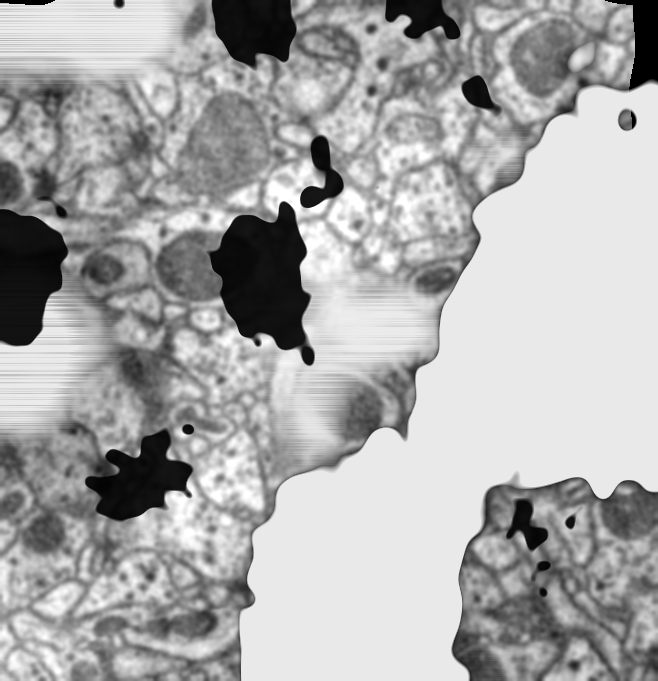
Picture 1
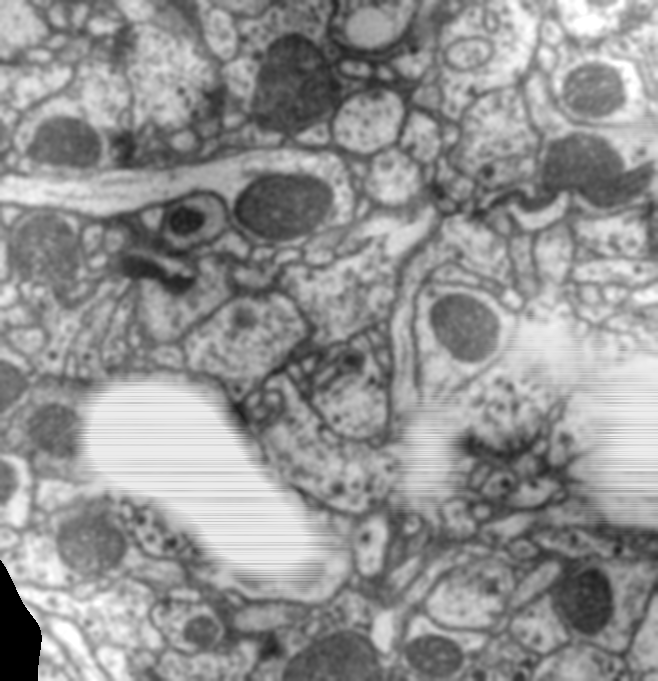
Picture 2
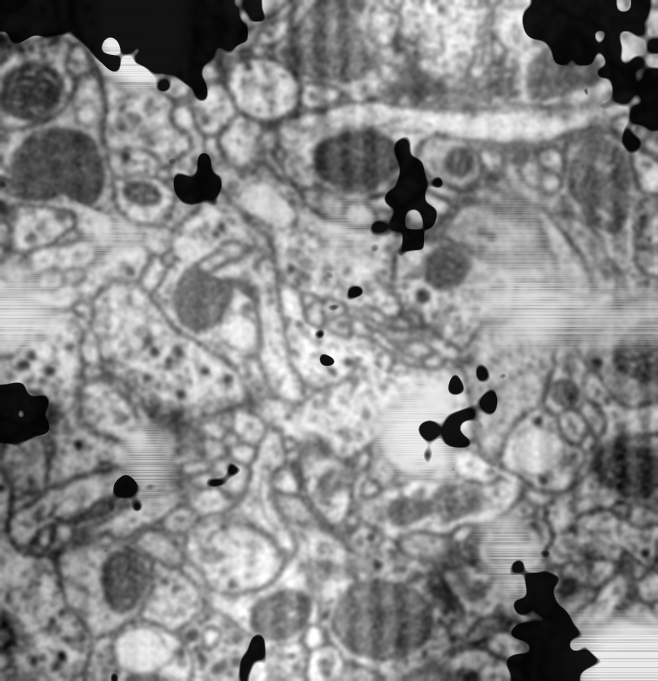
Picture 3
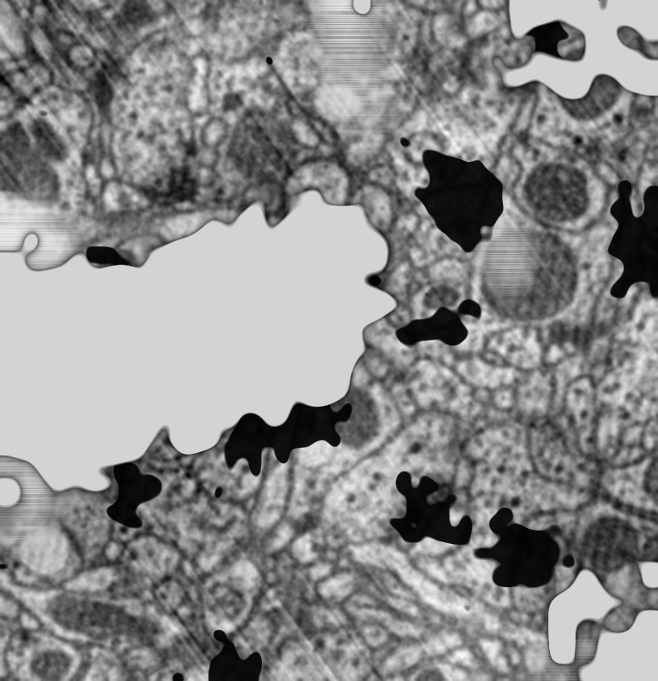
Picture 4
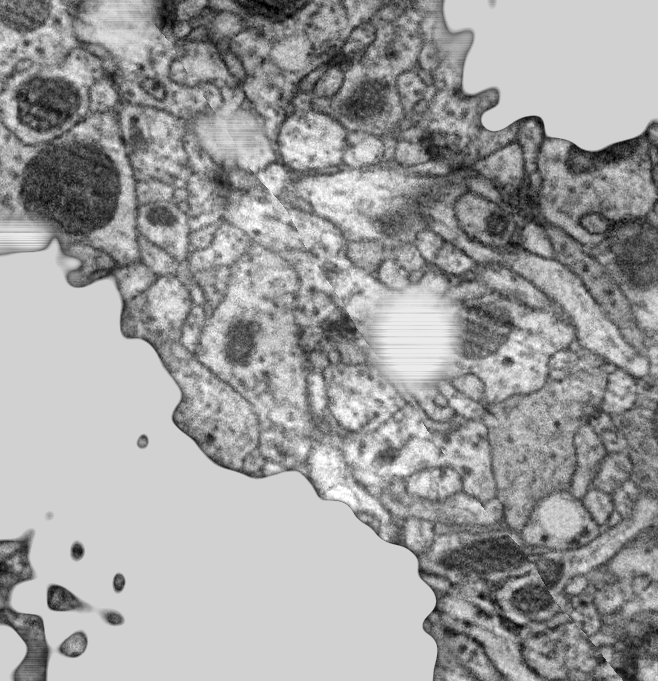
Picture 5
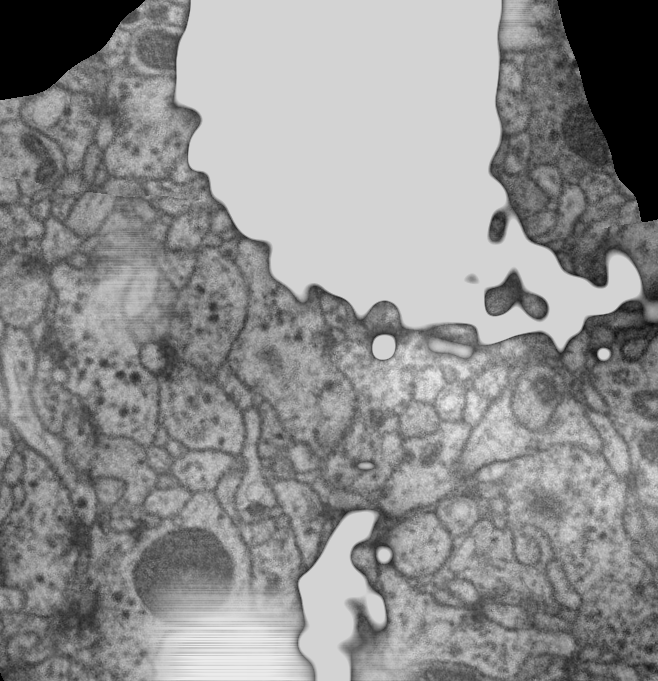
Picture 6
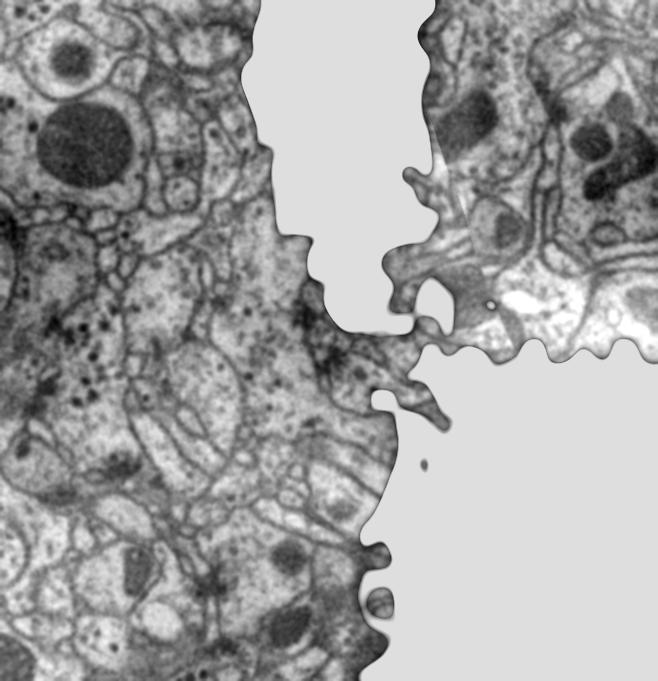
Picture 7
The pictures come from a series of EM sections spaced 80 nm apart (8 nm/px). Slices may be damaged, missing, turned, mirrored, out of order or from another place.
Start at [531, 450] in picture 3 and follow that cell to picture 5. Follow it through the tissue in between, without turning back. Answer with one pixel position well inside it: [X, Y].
[558, 521]

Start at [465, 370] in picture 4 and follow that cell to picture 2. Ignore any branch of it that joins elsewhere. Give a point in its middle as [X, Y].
[634, 274]

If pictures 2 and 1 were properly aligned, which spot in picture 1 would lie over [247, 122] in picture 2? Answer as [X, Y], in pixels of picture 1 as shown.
[177, 178]

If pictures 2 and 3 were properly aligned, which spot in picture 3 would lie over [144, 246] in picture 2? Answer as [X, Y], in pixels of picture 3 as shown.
[500, 180]

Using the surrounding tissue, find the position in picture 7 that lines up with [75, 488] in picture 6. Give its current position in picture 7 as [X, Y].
[16, 264]

